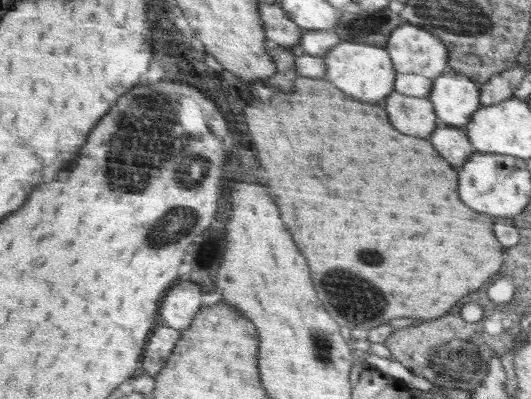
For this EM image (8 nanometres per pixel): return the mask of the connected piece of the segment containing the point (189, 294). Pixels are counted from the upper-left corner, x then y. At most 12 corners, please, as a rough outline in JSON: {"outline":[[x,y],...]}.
{"outline":[[180,281],[163,299],[161,321],[185,331],[201,307],[201,289]]}

